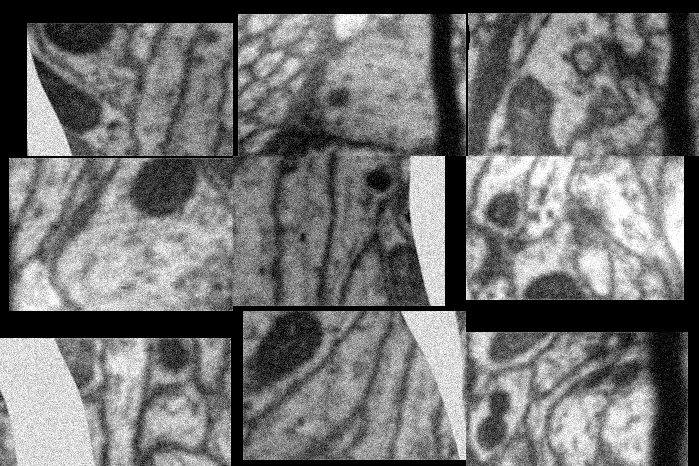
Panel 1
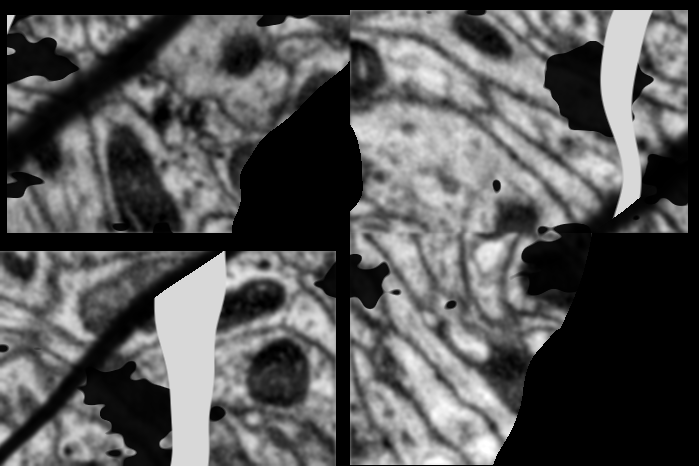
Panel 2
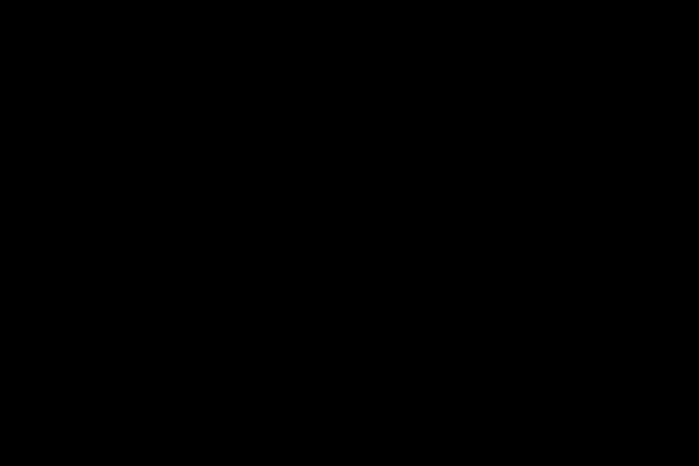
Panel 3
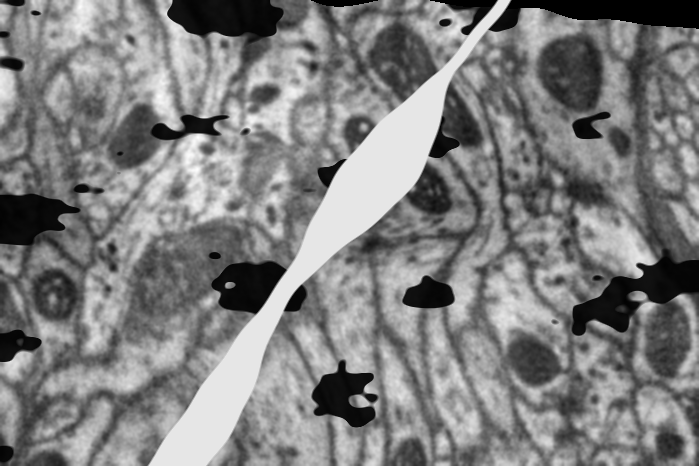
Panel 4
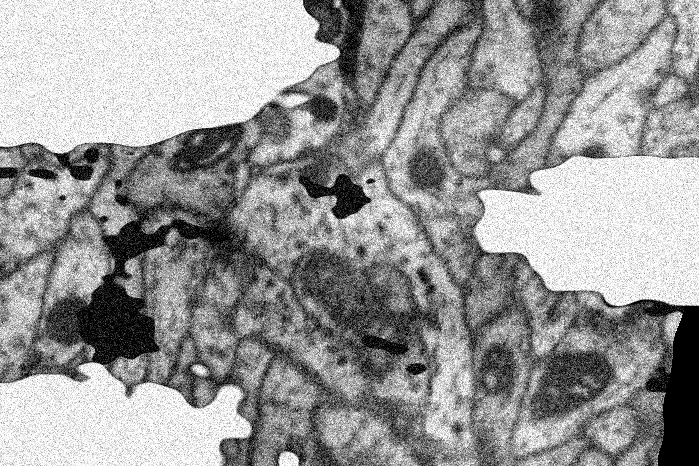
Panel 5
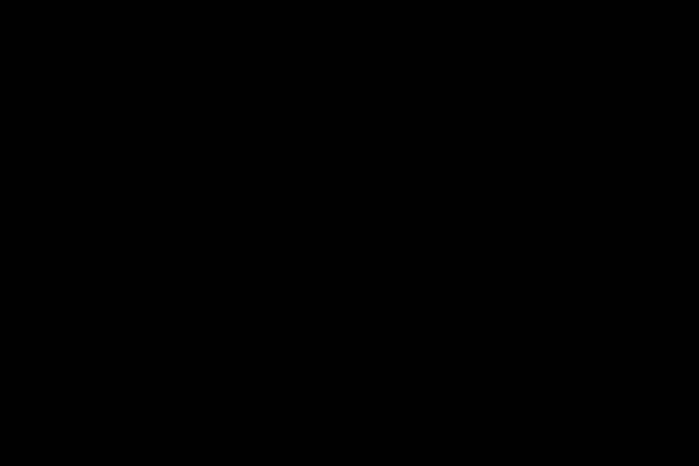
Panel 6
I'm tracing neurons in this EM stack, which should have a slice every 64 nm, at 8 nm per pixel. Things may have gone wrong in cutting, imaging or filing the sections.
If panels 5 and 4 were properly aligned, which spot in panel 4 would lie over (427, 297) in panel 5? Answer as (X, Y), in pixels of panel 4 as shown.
(127, 253)

